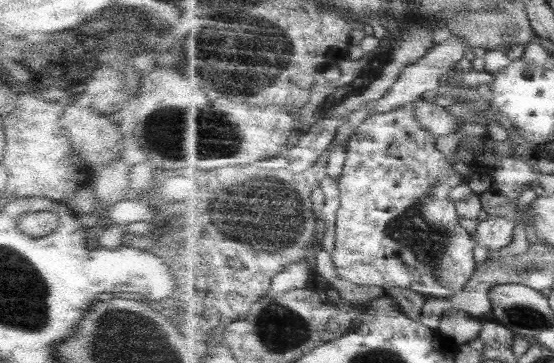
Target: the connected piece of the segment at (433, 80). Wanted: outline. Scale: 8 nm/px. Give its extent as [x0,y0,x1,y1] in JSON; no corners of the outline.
[371,35,469,116]

